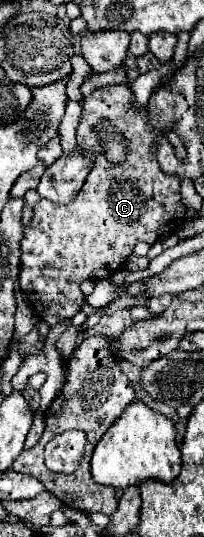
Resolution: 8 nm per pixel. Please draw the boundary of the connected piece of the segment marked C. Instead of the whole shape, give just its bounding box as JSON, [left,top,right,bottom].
[19,85,187,327]

